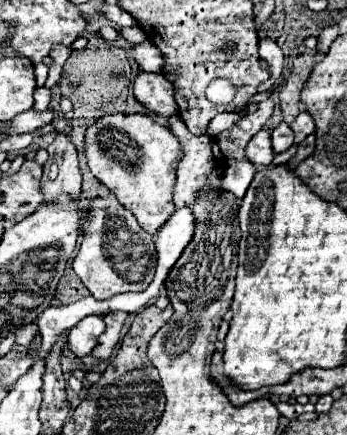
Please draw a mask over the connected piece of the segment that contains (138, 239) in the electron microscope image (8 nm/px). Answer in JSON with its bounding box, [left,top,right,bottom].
[72,195,156,299]

